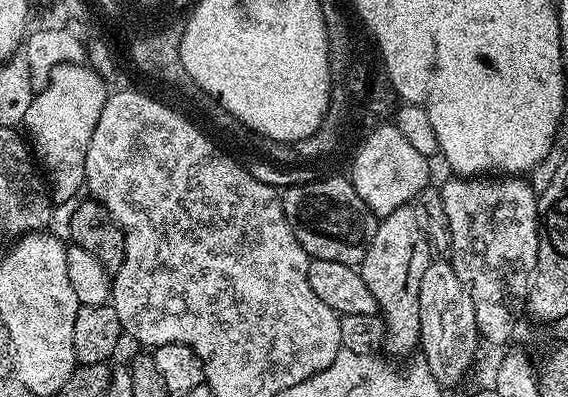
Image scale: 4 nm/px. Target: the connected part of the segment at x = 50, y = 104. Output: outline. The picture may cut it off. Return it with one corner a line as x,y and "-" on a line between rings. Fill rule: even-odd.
81,61
58,64
50,74
48,83
34,94
23,122
23,131
51,188
54,204
72,204
85,187
87,147
91,145
91,137
95,133
99,113
103,113
106,98
105,80
92,66

